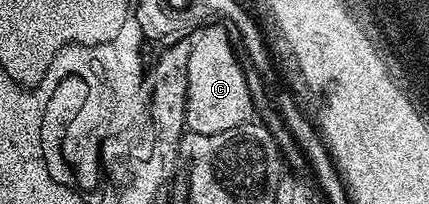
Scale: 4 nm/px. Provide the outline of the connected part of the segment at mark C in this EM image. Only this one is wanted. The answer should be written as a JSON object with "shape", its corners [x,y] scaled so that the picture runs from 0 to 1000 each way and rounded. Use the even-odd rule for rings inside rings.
{"shape":[[[515,118],[462,123],[436,211],[431,608],[443,657],[492,667],[501,647],[529,647],[529,627],[557,627],[557,608],[592,574],[580,382],[552,289],[541,176],[522,142],[531,147]]]}

